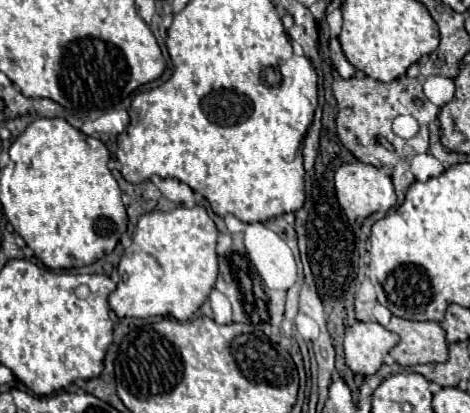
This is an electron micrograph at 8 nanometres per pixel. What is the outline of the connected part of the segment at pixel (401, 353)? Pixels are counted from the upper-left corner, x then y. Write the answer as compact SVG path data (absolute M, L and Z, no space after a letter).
M391 316L387 328L401 338L399 346L389 352L397 364L415 366L447 360L445 332L439 322L417 322Z

